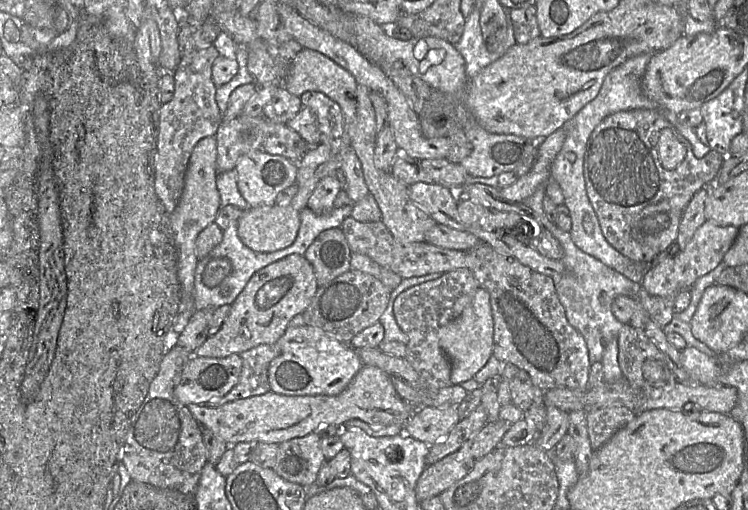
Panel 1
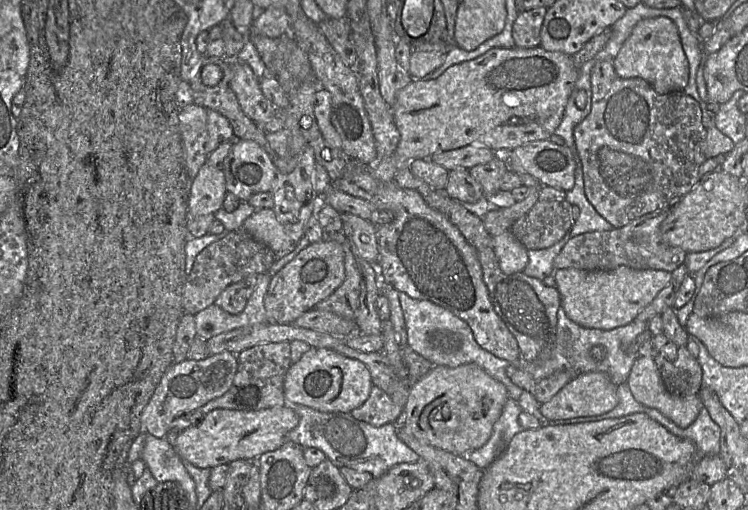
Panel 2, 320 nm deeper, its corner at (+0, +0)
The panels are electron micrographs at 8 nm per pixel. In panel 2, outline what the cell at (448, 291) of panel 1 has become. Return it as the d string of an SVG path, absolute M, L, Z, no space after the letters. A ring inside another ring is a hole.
M374 385L364 404L351 411L357 420L376 427L395 423L402 413L403 408L398 406L385 391Z

